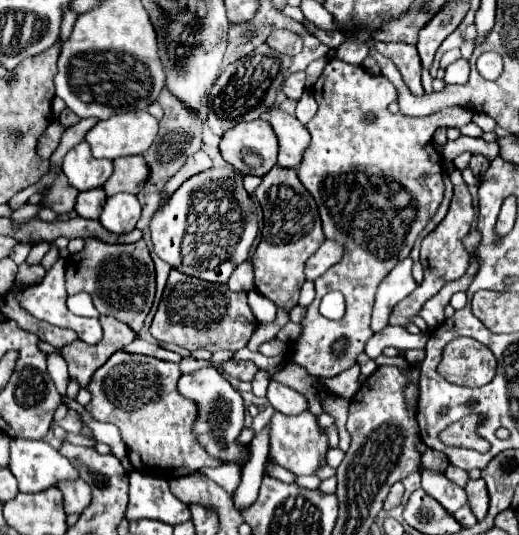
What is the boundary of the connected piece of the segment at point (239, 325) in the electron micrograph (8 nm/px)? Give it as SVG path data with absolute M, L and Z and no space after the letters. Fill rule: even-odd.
M178 270L170 272L164 288L162 302L150 326L150 334L158 342L172 342L190 352L194 350L240 350L248 344L258 322L246 302L246 292L230 292L224 284L210 284L198 278L190 278Z

